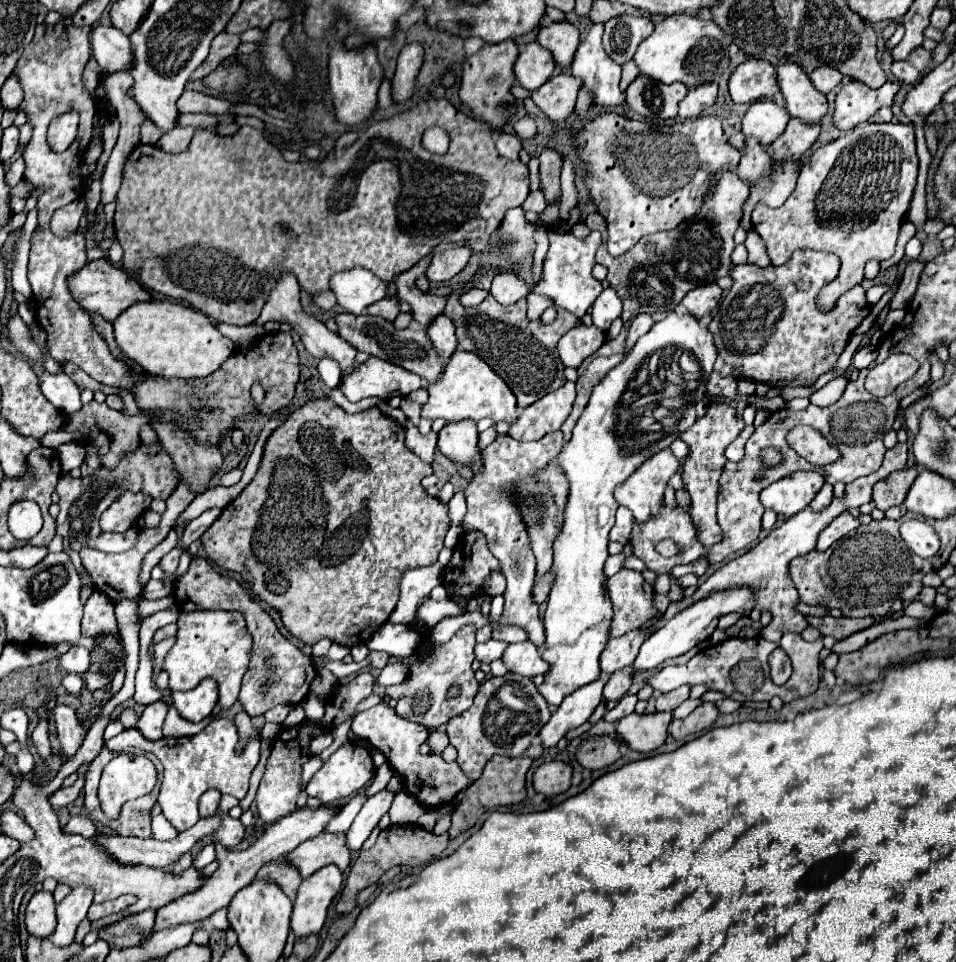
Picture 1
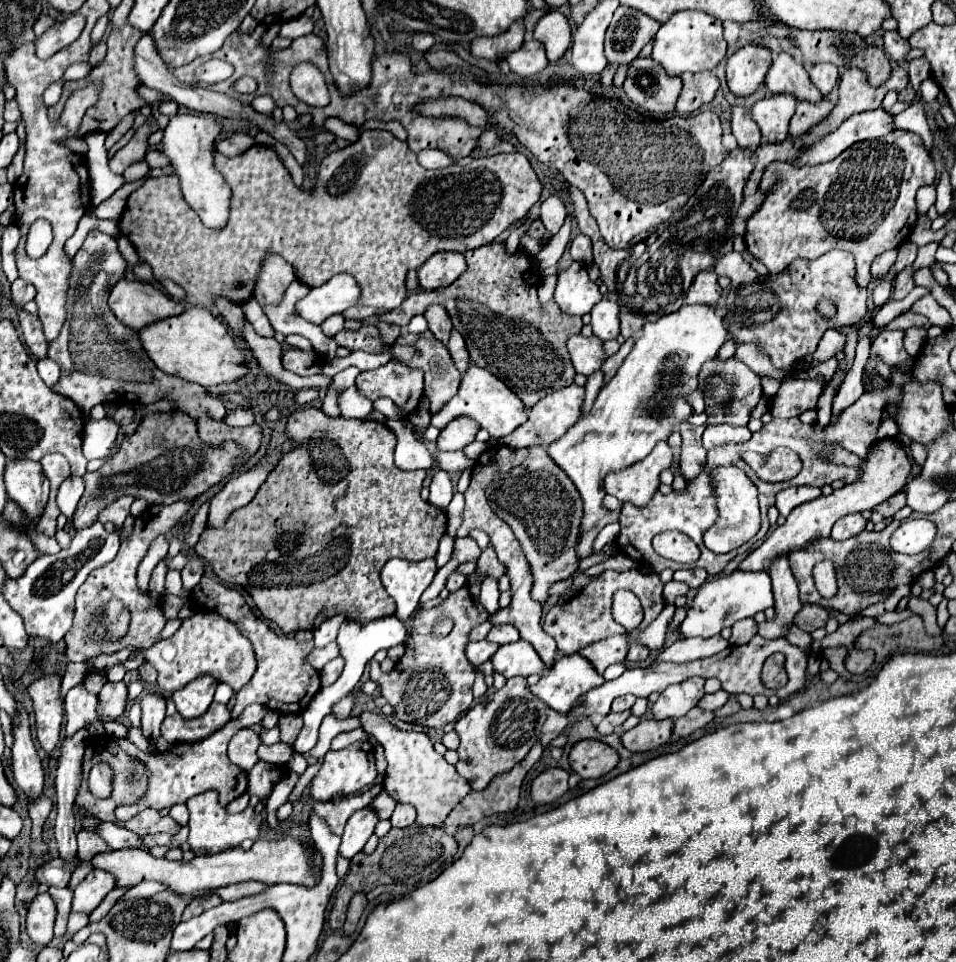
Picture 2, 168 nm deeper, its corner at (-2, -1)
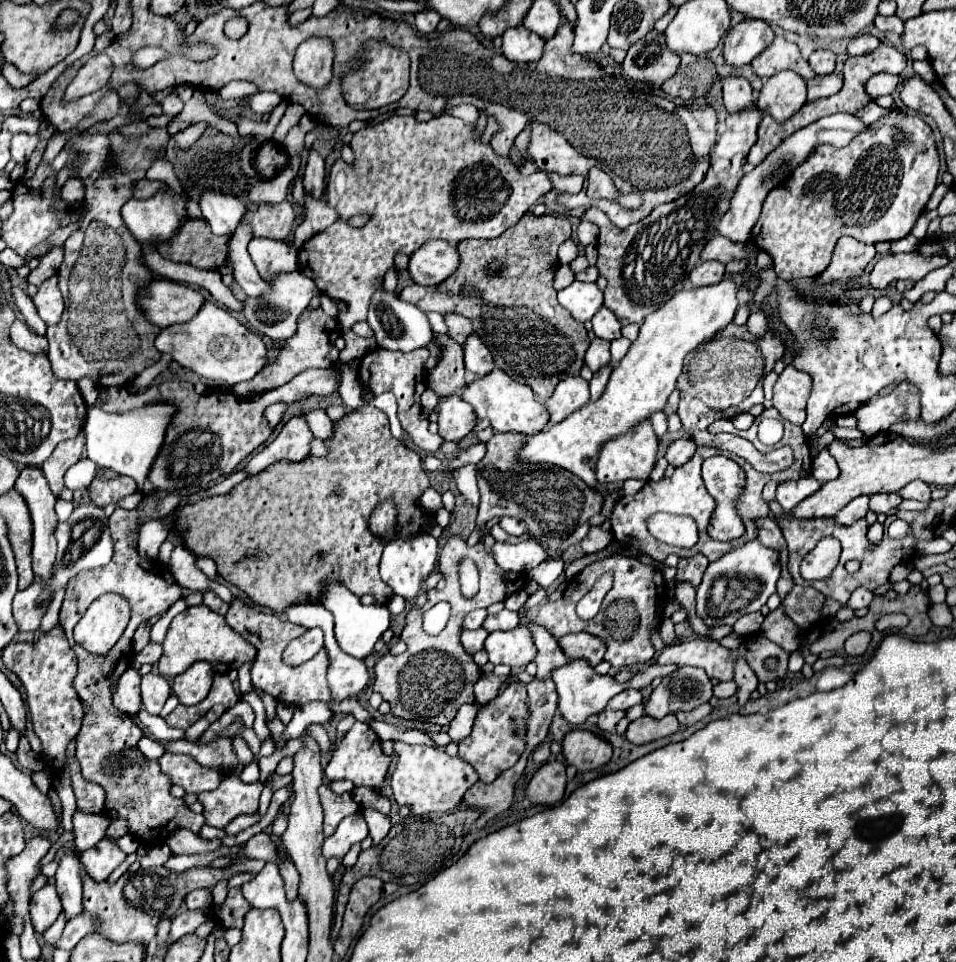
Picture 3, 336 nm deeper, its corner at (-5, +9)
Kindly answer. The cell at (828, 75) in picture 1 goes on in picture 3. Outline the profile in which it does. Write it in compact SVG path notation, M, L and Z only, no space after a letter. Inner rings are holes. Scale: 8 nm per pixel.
M817 49L809 57L809 65L813 67L813 71L817 75L829 75L835 71L835 53L827 51L827 49Z

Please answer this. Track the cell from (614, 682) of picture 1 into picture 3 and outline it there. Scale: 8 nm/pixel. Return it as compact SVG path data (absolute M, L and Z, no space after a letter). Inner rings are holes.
M625 689L617 697L613 697L607 707L611 707L611 709L625 709L627 711L629 707L633 707L637 703L641 703L641 693L637 689Z

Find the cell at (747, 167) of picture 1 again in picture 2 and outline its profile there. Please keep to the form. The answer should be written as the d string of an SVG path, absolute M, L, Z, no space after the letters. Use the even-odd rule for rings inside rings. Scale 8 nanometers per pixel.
M732 105L732 135L736 137L740 147L746 149L756 149L760 143L760 127L752 121L750 109L748 107L740 107L740 105Z

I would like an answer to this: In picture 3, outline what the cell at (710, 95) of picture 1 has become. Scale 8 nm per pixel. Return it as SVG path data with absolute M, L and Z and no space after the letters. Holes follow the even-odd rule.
M683 53L677 73L663 83L661 91L673 99L697 99L711 91L717 77L717 69L709 57Z

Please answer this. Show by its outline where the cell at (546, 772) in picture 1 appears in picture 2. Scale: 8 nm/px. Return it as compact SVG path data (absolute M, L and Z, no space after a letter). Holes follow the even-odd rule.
M546 769L532 781L530 797L536 805L550 805L568 791L568 771Z

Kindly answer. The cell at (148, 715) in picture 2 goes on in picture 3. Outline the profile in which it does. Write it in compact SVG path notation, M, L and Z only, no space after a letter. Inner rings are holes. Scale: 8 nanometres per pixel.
M147 673L141 679L141 699L143 709L151 715L159 715L167 697L171 695L171 687L167 679L159 673Z

